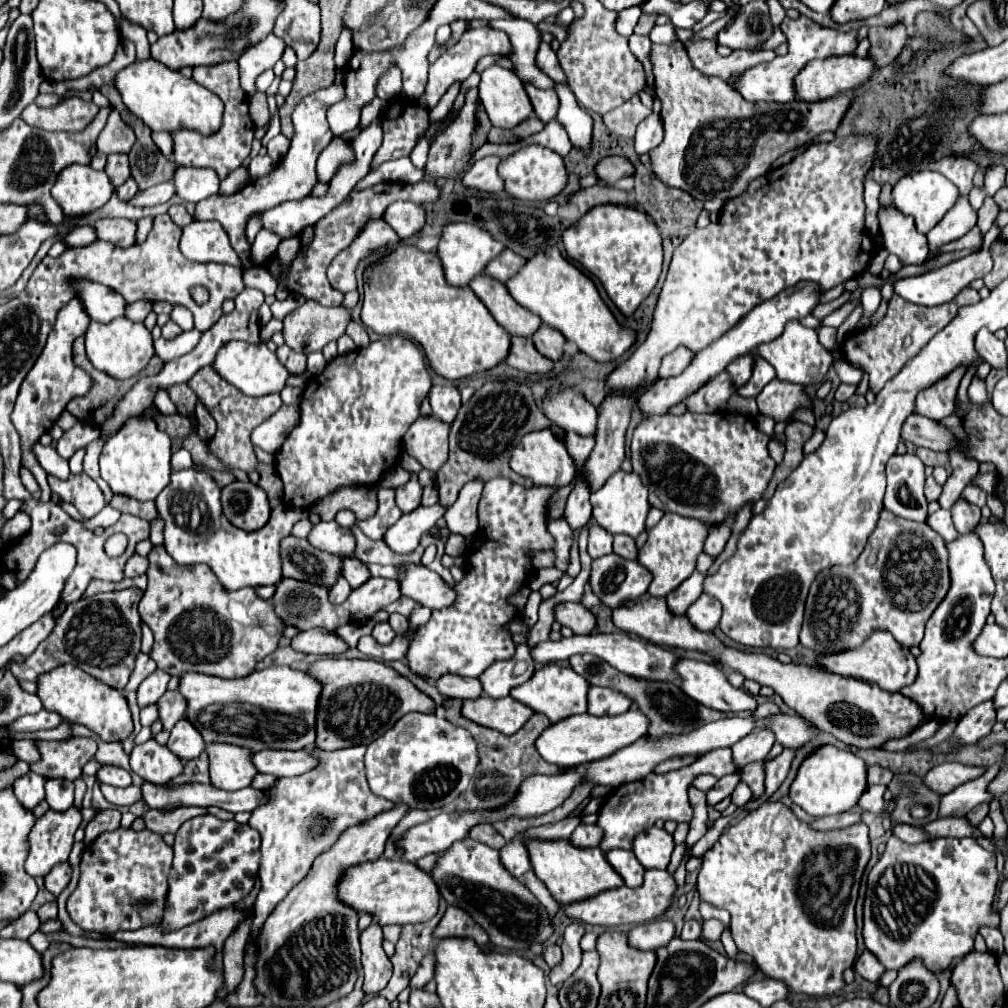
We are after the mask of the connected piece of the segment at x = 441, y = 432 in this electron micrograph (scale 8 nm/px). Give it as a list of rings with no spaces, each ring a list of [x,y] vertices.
[[[421,416],[407,430],[403,438],[403,450],[417,458],[423,468],[437,472],[447,462],[447,434],[449,424],[437,420],[435,416]]]

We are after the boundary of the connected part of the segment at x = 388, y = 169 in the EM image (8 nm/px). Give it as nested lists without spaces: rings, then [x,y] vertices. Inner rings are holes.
[[[401,158],[401,160],[393,160],[393,162],[385,162],[383,166],[379,166],[377,170],[371,170],[371,174],[367,178],[363,178],[355,188],[369,188],[371,184],[377,182],[401,182],[401,184],[417,184],[423,182],[425,178],[425,170],[417,170],[409,158]]]

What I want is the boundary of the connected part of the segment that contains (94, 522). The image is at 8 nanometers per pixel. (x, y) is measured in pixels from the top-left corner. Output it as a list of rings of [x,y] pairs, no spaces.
[[[105,506],[105,510],[103,512],[99,512],[95,518],[91,518],[91,520],[85,520],[83,524],[89,528],[89,530],[95,530],[97,526],[103,526],[103,528],[107,528],[107,526],[111,526],[111,524],[115,524],[117,520],[119,520],[119,512],[117,510],[113,510],[111,506]]]

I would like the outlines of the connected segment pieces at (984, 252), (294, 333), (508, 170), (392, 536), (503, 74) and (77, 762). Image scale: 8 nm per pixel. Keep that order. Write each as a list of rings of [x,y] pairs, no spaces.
[[[987,240],[987,246],[983,246],[979,252],[971,254],[971,256],[965,256],[961,260],[955,260],[955,262],[949,262],[941,268],[935,268],[927,274],[919,274],[919,276],[911,276],[911,278],[897,278],[895,280],[895,292],[899,296],[903,296],[905,300],[913,302],[913,304],[921,304],[921,306],[939,306],[939,304],[945,304],[949,300],[953,300],[959,290],[967,288],[973,280],[977,278],[983,278],[987,272],[991,272],[993,268],[993,260],[991,260],[991,252],[989,252],[989,240]]]
[[[305,302],[285,316],[285,344],[295,352],[317,352],[331,340],[339,340],[351,320],[345,306],[327,308],[317,302]]]
[[[539,144],[523,146],[515,154],[507,156],[499,166],[499,174],[503,176],[505,190],[511,196],[521,200],[545,200],[545,202],[555,198],[567,186],[567,176],[569,176],[563,158]]]
[[[435,504],[435,506],[429,506],[429,508],[419,506],[411,514],[401,516],[399,522],[387,530],[385,542],[389,544],[389,548],[393,552],[409,554],[419,544],[421,534],[427,532],[429,528],[433,528],[437,518],[441,518],[445,512],[447,512],[447,508],[443,508],[441,504]]]
[[[499,66],[483,70],[479,98],[485,104],[491,124],[497,128],[515,128],[533,112],[519,76]]]
[[[73,736],[63,742],[37,742],[41,760],[35,772],[43,778],[74,781],[82,774],[83,766],[95,756],[97,742],[93,738]]]

